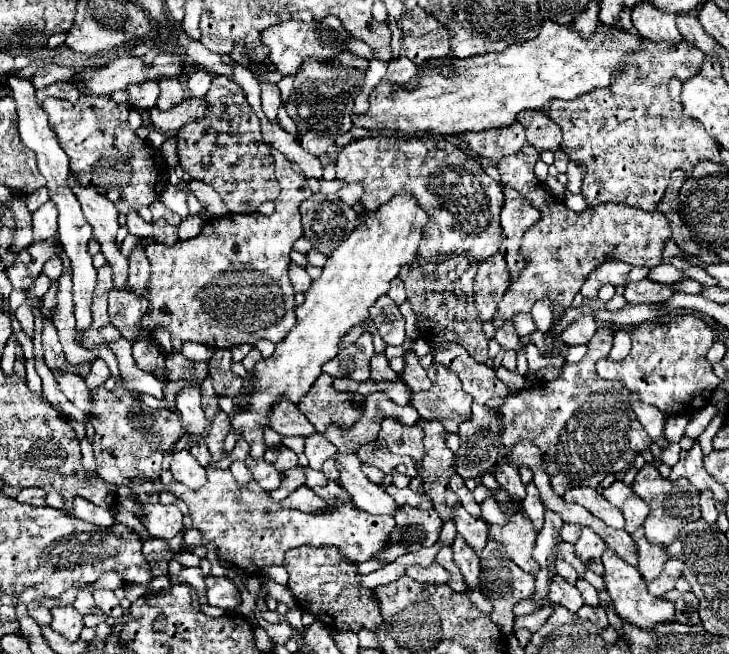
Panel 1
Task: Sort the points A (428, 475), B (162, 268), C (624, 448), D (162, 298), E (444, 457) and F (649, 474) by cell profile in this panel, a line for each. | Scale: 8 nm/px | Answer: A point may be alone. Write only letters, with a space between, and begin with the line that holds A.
A E
B D
C
F

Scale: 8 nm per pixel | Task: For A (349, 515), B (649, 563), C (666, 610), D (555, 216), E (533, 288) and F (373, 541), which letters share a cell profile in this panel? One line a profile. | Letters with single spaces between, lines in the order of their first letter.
A F
B
C
D E

